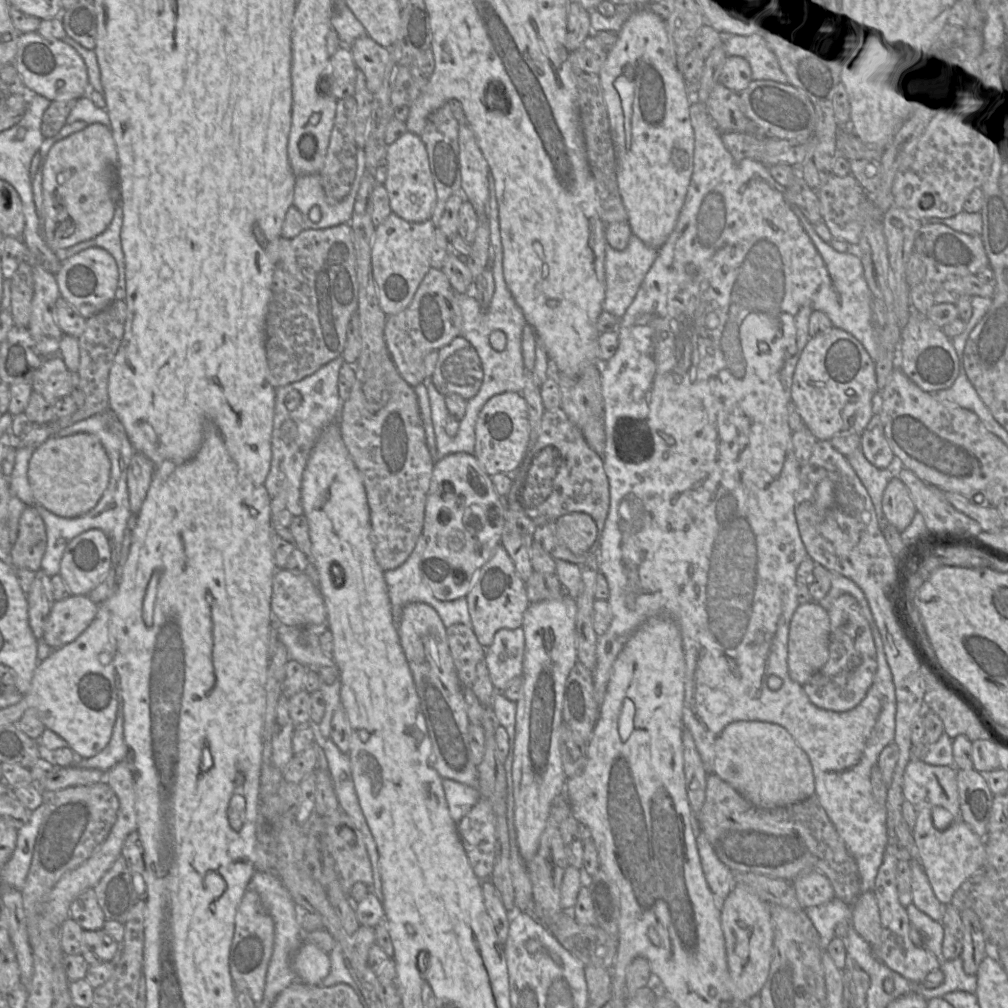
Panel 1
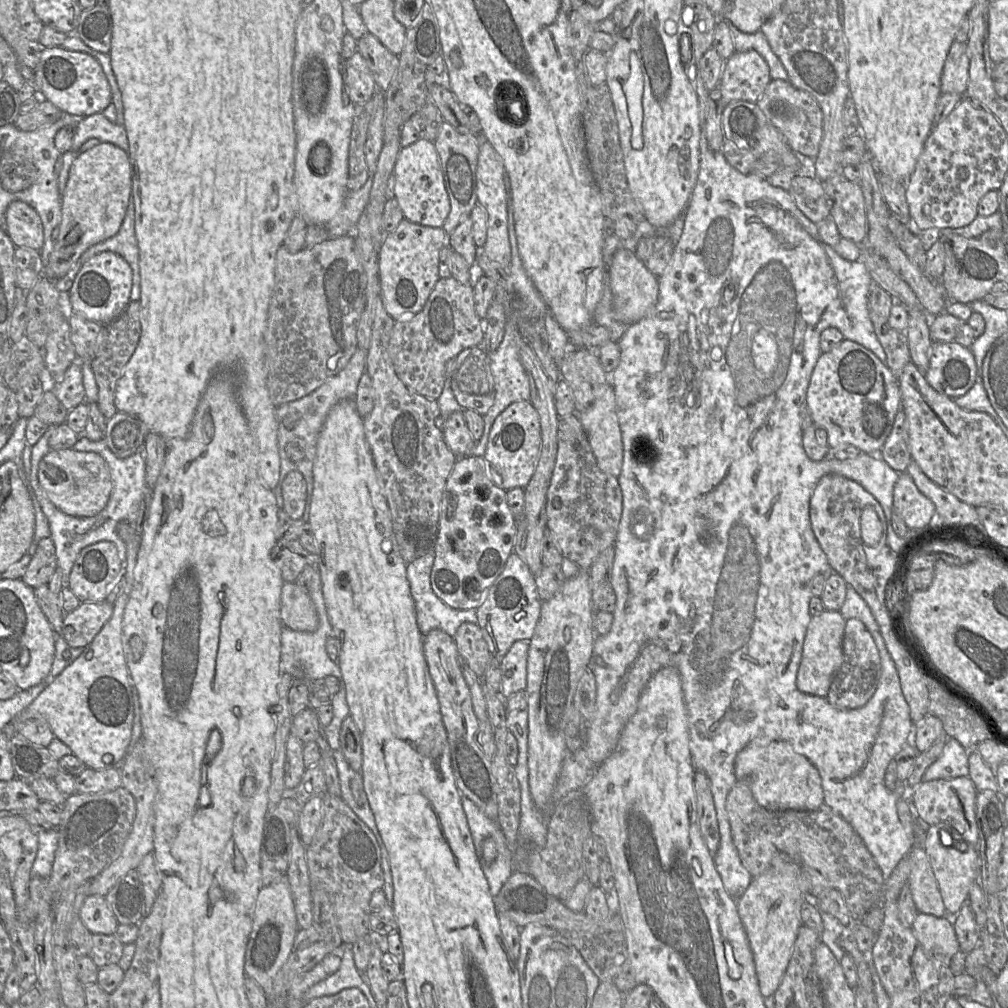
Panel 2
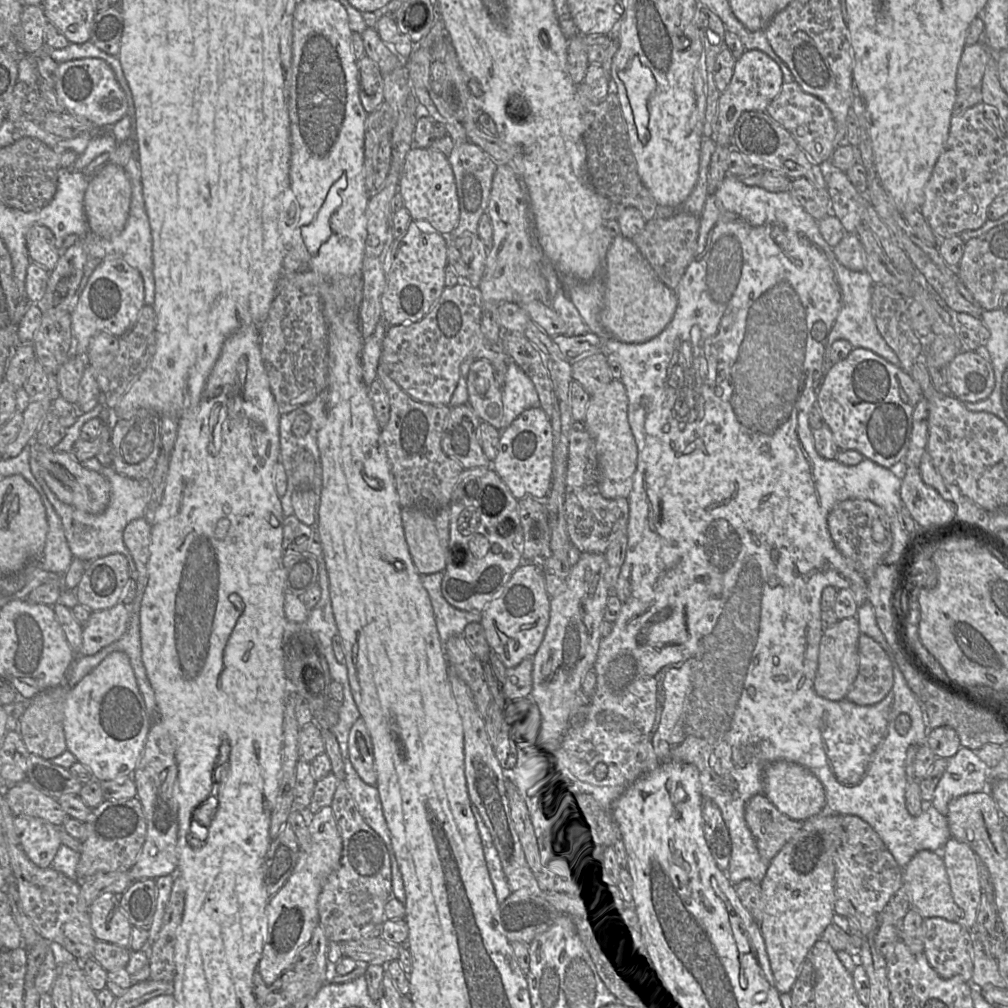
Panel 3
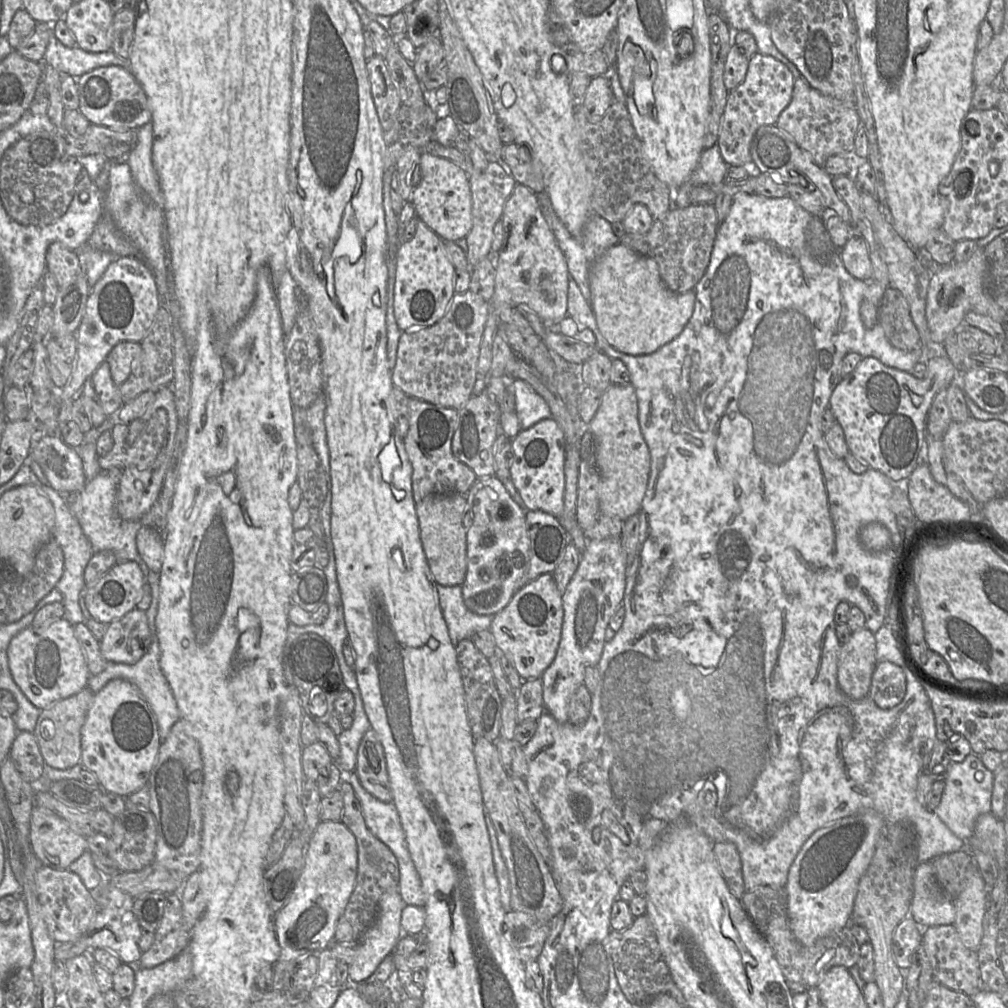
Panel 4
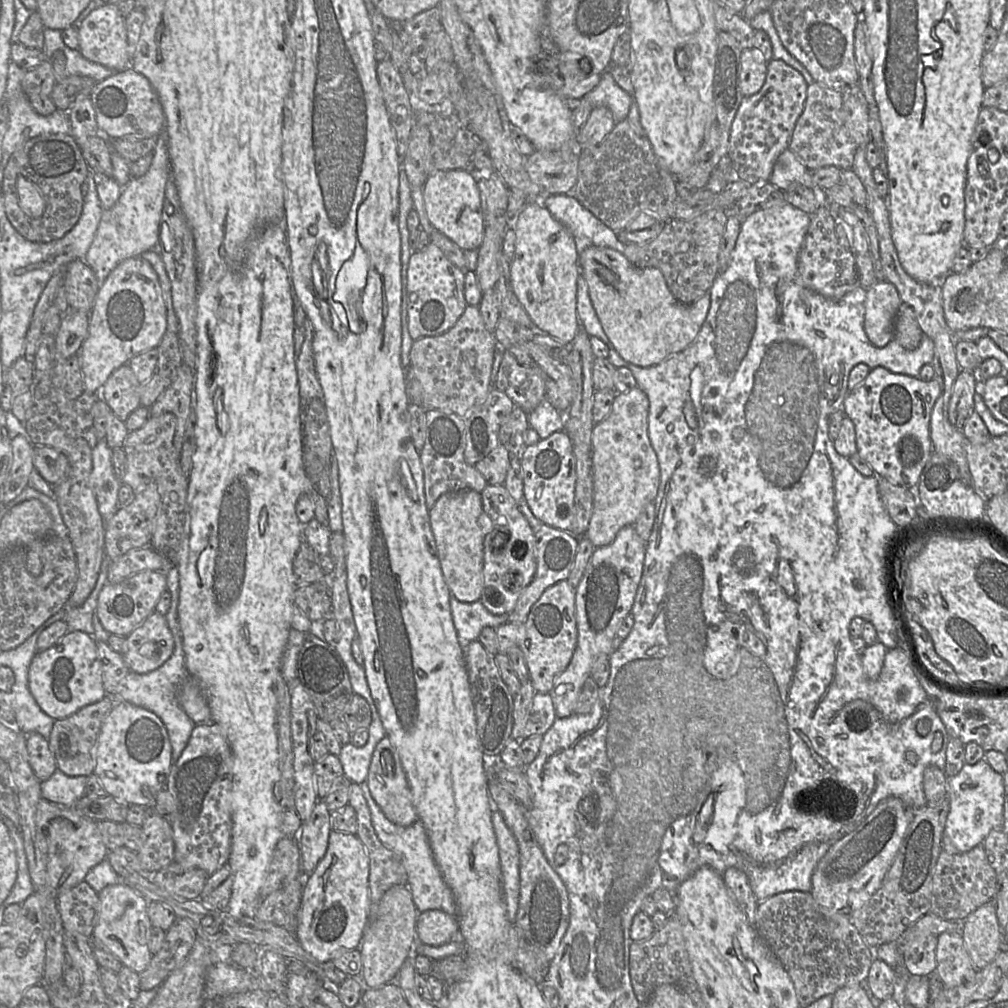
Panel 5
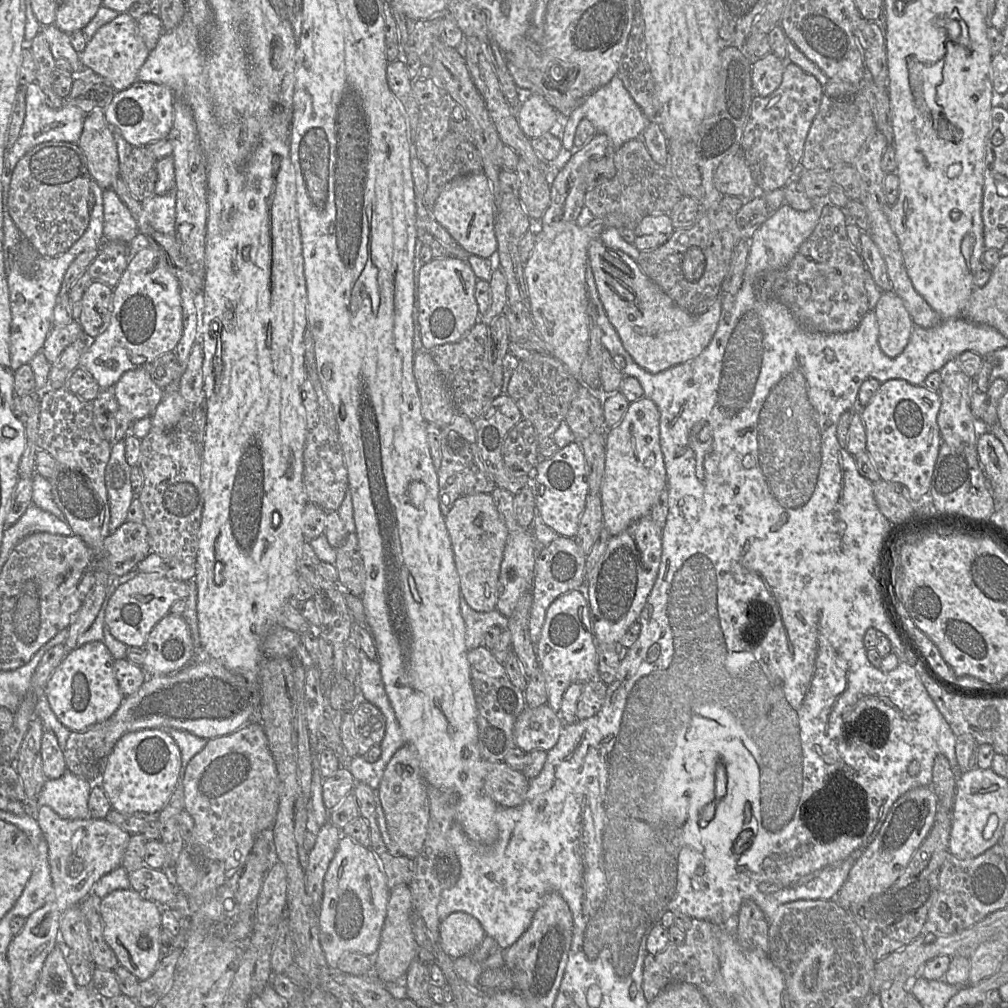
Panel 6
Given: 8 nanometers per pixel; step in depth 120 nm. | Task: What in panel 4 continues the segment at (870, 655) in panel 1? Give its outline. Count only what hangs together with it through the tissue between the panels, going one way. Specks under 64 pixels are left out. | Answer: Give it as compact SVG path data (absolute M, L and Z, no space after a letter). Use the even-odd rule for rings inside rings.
M877 661L868 696L881 709L891 709L902 702L906 679L902 669L889 661Z

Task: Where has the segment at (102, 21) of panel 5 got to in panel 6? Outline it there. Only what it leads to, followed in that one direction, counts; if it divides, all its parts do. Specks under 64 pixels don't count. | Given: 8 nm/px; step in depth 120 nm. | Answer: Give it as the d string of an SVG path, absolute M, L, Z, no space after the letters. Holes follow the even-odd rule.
M123 12L100 27L79 55L84 68L106 78L119 92L139 80L139 70L147 60L150 51L139 35L137 20L127 12Z

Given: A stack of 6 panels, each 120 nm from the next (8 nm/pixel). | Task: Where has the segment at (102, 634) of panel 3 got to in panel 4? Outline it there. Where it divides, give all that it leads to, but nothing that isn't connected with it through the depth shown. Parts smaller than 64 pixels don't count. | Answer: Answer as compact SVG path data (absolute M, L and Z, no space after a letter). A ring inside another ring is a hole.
M135 608L109 623L99 642L101 653L108 662L137 663L152 642L146 611Z

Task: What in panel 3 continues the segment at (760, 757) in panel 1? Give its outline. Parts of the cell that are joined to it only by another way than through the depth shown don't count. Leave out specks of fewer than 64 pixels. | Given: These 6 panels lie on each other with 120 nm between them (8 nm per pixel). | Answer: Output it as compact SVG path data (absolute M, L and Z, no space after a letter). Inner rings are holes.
M777 761L769 764L763 771L763 794L787 817L804 822L826 811L826 794L819 779L805 767L788 762Z

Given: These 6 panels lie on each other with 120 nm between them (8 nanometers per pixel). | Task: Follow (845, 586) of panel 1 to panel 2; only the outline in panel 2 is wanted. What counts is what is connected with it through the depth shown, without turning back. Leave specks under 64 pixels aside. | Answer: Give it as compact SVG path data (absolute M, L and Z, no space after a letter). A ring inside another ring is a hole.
M847 586L846 597L839 613L845 620L855 618L860 620L870 632L878 652L887 650L879 627L863 598L851 587Z

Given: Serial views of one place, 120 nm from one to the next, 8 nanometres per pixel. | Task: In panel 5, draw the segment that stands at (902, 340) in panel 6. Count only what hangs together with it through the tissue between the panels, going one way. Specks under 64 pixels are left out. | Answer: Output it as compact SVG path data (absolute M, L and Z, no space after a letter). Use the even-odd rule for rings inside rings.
M878 280L868 288L865 298L864 330L876 347L884 347L894 336L894 322L902 301L895 286Z

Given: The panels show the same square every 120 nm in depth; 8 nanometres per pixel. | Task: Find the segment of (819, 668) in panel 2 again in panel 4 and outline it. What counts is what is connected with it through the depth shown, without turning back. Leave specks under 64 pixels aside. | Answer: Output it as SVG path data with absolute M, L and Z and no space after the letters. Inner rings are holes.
M867 628L853 632L849 641L840 646L837 672L839 688L851 699L866 697L876 664L874 634Z

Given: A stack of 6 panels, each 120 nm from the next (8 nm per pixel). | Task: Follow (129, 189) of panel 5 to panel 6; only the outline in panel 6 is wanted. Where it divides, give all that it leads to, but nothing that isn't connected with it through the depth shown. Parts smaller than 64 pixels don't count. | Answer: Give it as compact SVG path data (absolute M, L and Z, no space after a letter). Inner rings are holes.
M174 191L154 194L141 202L153 229L165 235L176 234L176 197Z

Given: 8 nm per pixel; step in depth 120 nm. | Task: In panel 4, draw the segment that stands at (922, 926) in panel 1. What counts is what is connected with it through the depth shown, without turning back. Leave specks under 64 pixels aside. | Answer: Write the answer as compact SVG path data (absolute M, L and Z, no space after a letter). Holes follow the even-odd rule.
M954 924L923 928L922 944L940 984L968 996L982 989L976 952L965 947Z

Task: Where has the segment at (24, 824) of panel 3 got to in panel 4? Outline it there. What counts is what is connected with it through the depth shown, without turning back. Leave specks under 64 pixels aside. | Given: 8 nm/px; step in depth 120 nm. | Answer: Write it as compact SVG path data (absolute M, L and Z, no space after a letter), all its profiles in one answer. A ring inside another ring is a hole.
M43 807L33 808L29 837L40 862L55 870L68 870L76 859L89 851L86 837L73 831L65 820Z

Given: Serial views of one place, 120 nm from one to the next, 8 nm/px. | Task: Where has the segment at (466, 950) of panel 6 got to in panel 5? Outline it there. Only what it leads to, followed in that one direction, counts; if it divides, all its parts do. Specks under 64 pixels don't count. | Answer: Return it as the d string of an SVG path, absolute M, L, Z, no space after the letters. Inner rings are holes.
M439 910L419 912L416 935L421 942L429 945L443 945L459 938L459 924L455 915Z

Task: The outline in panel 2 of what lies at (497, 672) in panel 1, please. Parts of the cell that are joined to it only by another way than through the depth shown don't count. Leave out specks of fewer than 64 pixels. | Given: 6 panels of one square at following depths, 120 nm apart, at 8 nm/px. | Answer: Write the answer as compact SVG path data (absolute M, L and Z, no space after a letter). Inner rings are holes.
M518 640L500 659L502 682L499 694L502 698L506 699L518 691L526 690L528 649L528 640Z

